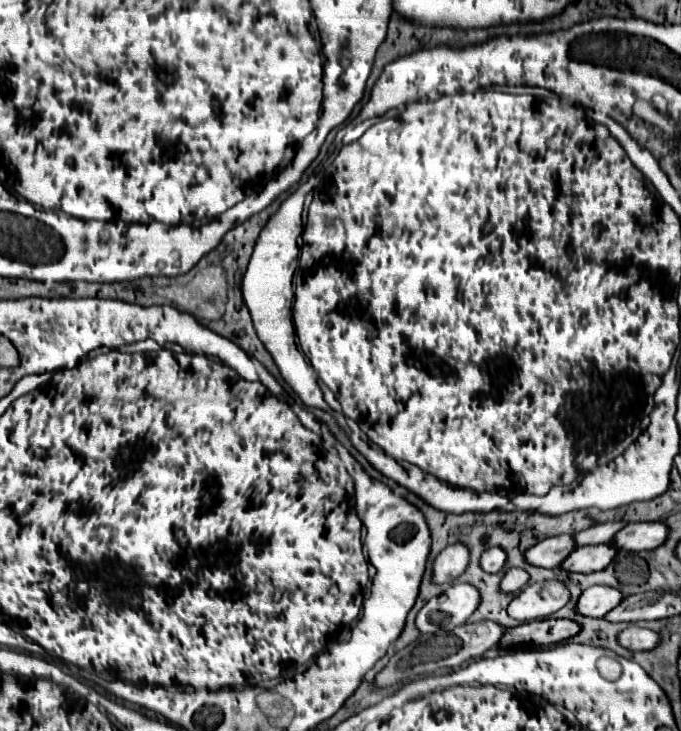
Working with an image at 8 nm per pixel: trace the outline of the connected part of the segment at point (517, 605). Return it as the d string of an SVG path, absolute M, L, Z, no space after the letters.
M543 580L531 586L525 586L519 596L509 604L507 612L519 622L541 620L553 612L567 606L571 600L569 588L559 580Z

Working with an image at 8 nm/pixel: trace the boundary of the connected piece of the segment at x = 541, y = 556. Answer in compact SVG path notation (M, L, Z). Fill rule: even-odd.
M561 534L553 538L545 538L537 542L533 548L525 552L525 560L533 566L543 566L543 568L557 568L561 562L577 548L573 536Z

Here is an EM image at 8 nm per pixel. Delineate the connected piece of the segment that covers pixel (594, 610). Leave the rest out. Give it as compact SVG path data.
M591 586L581 594L581 598L577 602L577 610L583 616L603 618L607 612L617 608L617 604L621 604L623 600L625 600L625 594L619 588Z

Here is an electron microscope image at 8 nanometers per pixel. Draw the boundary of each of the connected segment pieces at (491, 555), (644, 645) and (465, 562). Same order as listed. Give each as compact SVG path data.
M499 546L487 548L481 556L481 568L485 568L485 572L499 572L505 566L507 554L505 550L501 550Z
M629 626L619 634L619 644L623 644L629 650L653 650L661 644L661 634L649 630L649 628L639 628L639 626Z
M463 542L449 544L435 560L433 578L435 582L455 582L469 566L469 546Z

